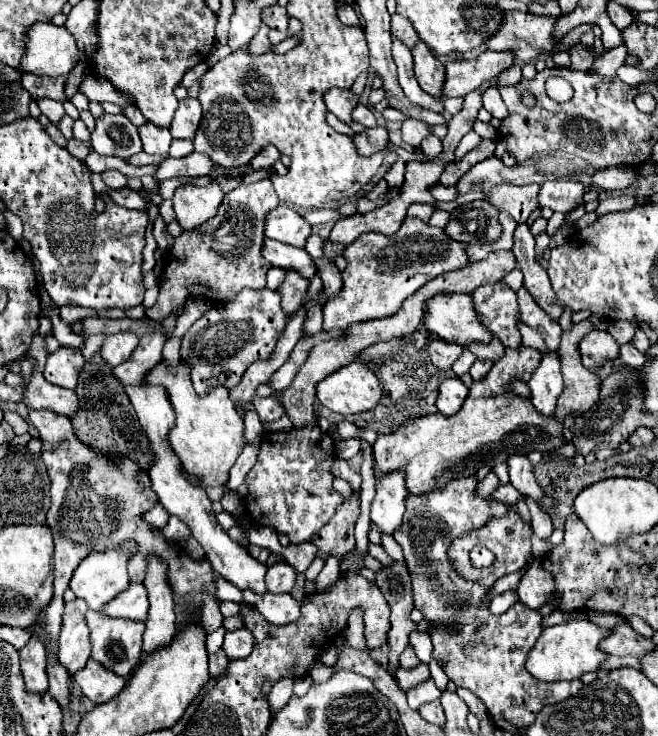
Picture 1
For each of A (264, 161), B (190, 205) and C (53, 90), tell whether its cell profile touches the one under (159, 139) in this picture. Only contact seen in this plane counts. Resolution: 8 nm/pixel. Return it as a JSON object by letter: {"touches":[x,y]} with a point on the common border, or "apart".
{"A":"apart","B":"apart","C":"apart"}

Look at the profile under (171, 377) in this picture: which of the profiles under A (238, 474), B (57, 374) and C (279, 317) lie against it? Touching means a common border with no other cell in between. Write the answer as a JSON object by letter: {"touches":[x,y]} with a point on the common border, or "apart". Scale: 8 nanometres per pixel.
{"A":{"touches":[234,463]},"B":"apart","C":{"touches":[192,384]}}

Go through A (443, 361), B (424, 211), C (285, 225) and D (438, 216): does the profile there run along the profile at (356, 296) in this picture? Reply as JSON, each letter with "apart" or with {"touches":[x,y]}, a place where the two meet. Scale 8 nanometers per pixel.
{"A":"apart","B":{"touches":[417,218]},"C":"apart","D":{"touches":[435,226]}}

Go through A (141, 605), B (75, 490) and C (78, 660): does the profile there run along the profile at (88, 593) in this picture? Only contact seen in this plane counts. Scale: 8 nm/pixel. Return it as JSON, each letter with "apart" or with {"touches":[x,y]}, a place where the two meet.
{"A":{"touches":[115,595]},"B":{"touches":[104,550]},"C":{"touches":[84,601]}}

